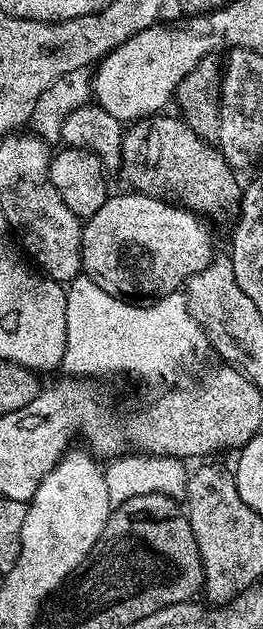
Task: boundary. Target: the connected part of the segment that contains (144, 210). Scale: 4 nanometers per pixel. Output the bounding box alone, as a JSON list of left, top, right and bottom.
[80,191,214,299]

